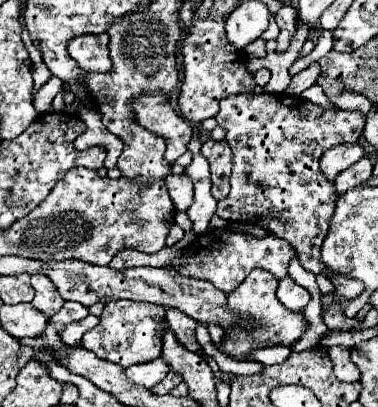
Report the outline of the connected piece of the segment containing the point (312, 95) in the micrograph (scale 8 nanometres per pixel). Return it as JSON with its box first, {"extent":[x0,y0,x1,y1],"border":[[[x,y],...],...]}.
{"extent":[301,85,335,111],"border":[[[311,85],[309,89],[305,89],[305,91],[301,93],[301,97],[303,97],[303,99],[309,99],[309,101],[313,101],[313,103],[325,105],[327,109],[333,109],[333,111],[335,111],[335,107],[329,103],[329,99],[325,97],[325,93],[323,93],[323,89],[321,89],[319,85]]]}

